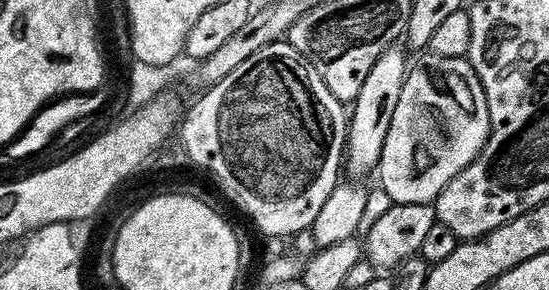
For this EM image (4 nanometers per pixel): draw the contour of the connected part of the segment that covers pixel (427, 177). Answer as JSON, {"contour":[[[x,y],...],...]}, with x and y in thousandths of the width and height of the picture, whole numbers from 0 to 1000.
{"contour":[[[785,190],[781,203],[772,210],[770,221],[758,224],[756,234],[752,224],[741,245],[740,279],[729,310],[729,352],[721,352],[721,379],[714,379],[714,421],[707,434],[707,476],[699,476],[699,503],[689,548],[689,576],[685,583],[687,631],[705,662],[707,679],[719,703],[785,700],[798,679],[801,655],[809,655],[809,641],[816,641],[816,628],[823,628],[823,614],[831,614],[831,600],[838,600],[838,586],[845,586],[845,572],[852,572],[871,541],[874,517],[885,500],[885,479],[893,472],[893,397],[889,393],[889,352],[882,338],[882,297],[874,297],[874,269],[862,228],[856,224],[854,203],[849,193],[809,200],[794,190]]]}

